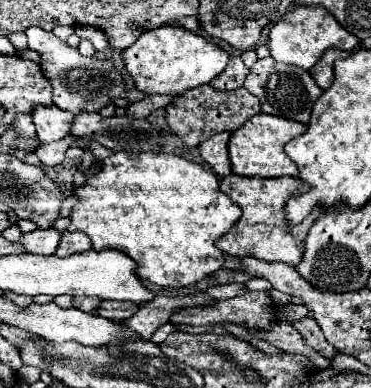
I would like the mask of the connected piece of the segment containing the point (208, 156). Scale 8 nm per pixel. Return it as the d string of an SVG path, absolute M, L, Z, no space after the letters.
M219 133L199 145L201 157L211 165L217 177L225 177L231 173L231 161L227 155L227 141L231 133Z

